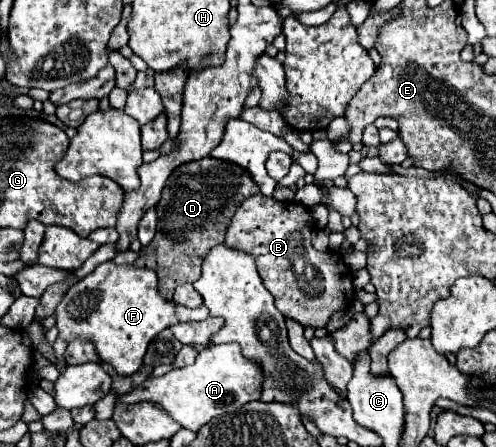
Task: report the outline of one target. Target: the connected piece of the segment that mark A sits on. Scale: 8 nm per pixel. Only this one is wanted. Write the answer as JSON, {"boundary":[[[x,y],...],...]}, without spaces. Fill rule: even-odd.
{"boundary":[[[238,343],[214,345],[206,347],[198,353],[196,361],[182,369],[172,369],[162,377],[148,377],[142,385],[118,397],[116,403],[120,405],[134,405],[134,403],[154,403],[164,413],[168,413],[176,423],[184,429],[198,431],[202,425],[210,423],[214,417],[238,411],[248,401],[260,399],[262,393],[262,371],[250,359],[240,353]]]}

